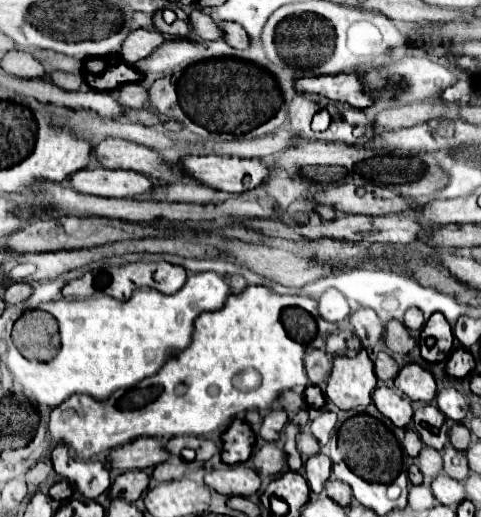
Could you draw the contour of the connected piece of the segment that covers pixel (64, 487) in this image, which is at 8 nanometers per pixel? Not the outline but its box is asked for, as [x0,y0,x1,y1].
[49,480,73,501]

